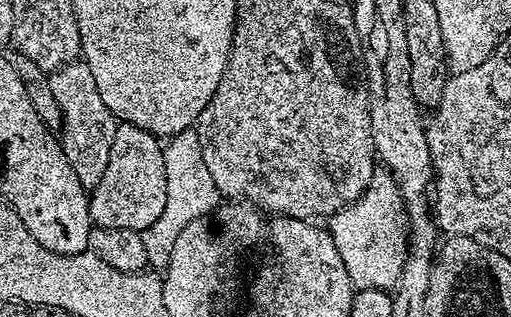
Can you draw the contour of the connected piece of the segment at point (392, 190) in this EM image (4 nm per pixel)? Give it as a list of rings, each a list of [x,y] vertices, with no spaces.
[[[376,167],[366,193],[356,203],[331,216],[328,230],[357,290],[390,291],[395,288],[407,256],[407,234],[403,203],[396,181],[386,167]]]

